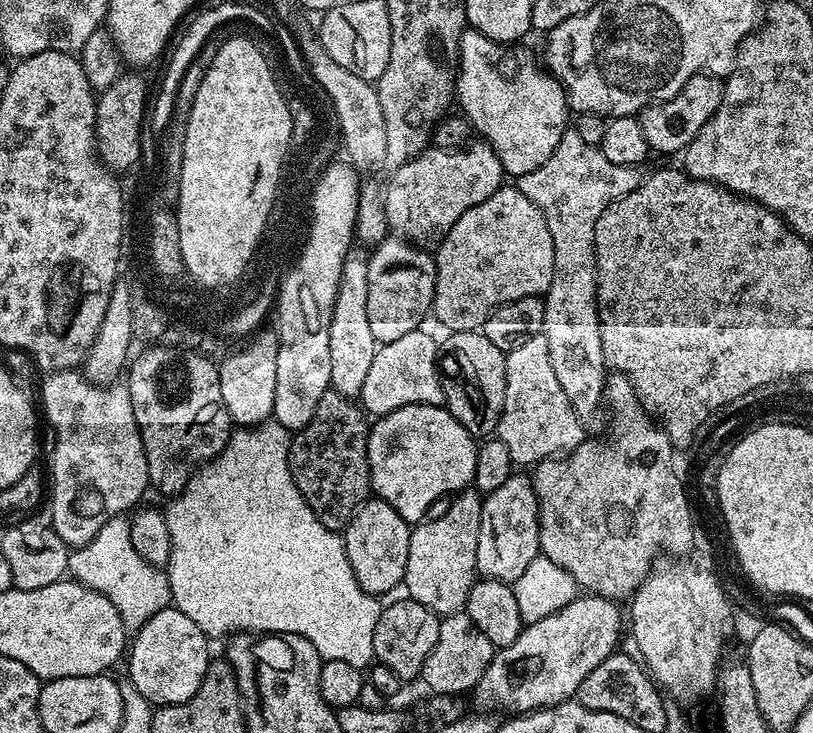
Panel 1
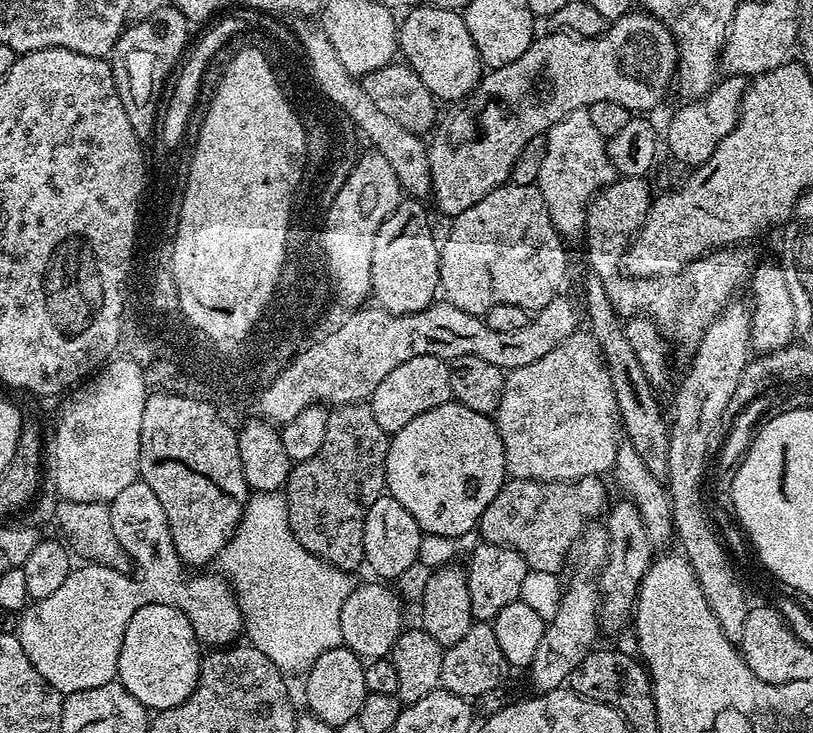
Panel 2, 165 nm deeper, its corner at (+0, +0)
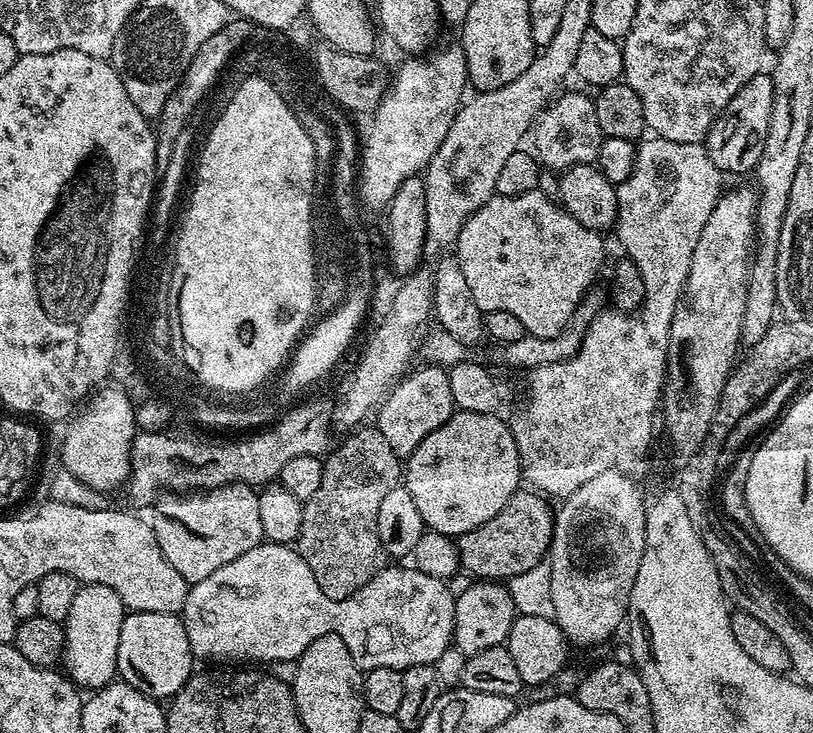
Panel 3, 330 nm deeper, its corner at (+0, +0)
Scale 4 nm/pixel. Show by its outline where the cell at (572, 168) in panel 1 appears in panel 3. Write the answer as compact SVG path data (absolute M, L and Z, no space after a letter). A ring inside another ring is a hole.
M566 92L557 95L534 124L534 155L545 169L563 170L573 168L576 164L596 164L600 153L602 133L596 117L595 99L580 92Z

